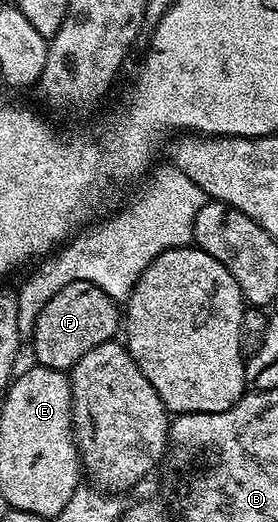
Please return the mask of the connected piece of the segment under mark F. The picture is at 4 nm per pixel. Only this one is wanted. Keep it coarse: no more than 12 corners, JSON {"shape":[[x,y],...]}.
{"shape":[[73,282],[44,304],[33,361],[69,372],[120,330],[119,303]]}

